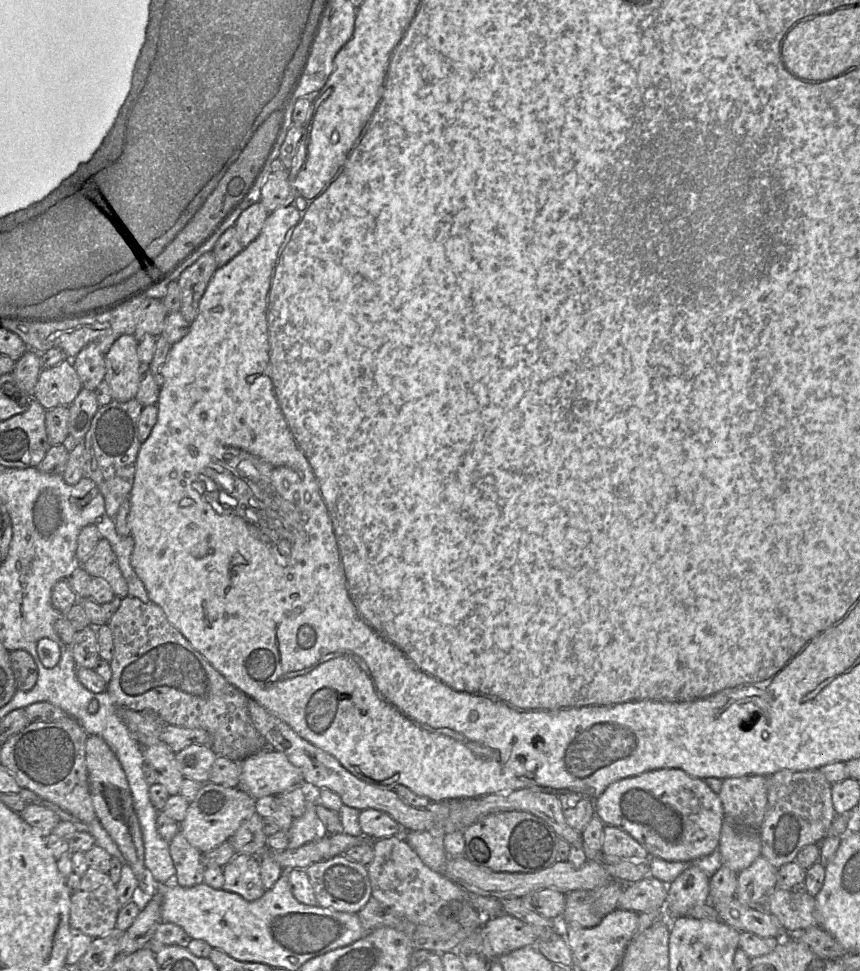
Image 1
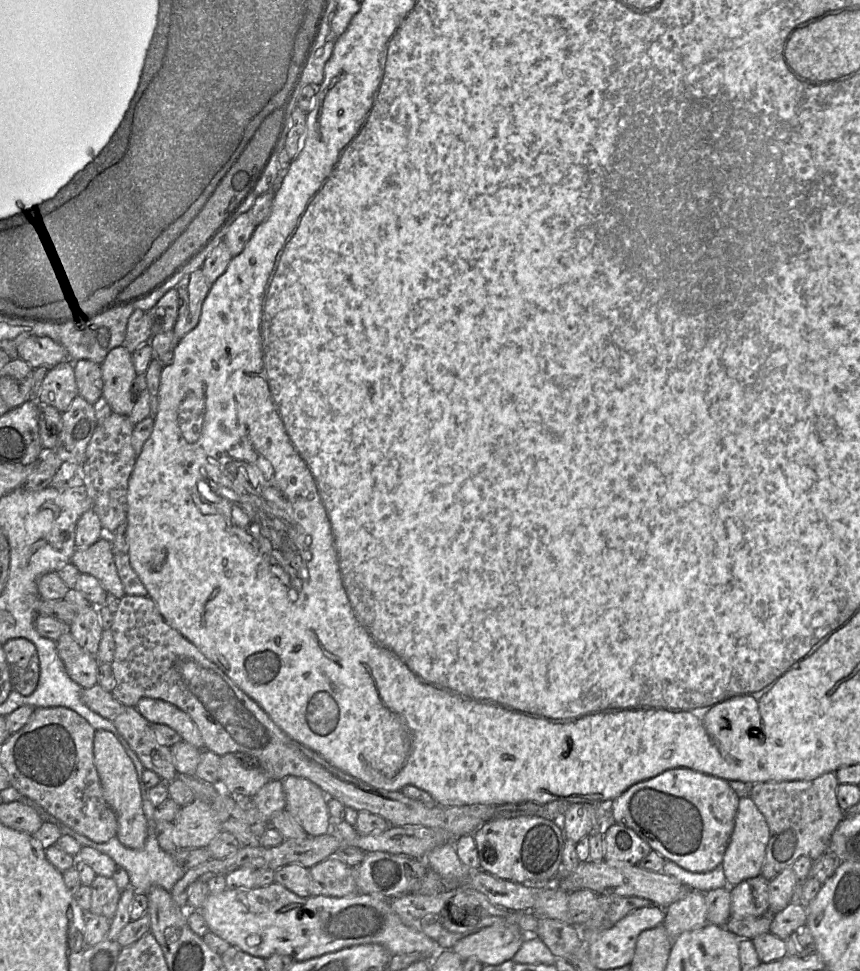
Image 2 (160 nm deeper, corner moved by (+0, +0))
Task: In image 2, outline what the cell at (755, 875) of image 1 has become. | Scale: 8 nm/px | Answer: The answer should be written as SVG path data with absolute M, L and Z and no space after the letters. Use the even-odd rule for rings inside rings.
M762 875L730 888L731 918L756 918L769 912L769 881Z

